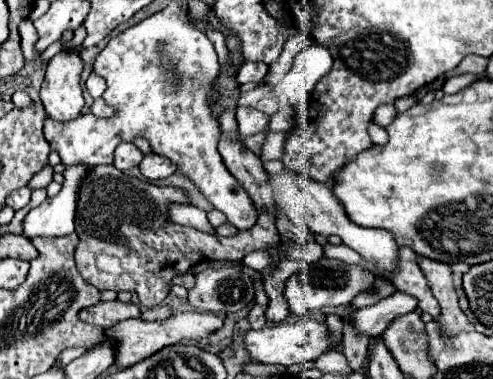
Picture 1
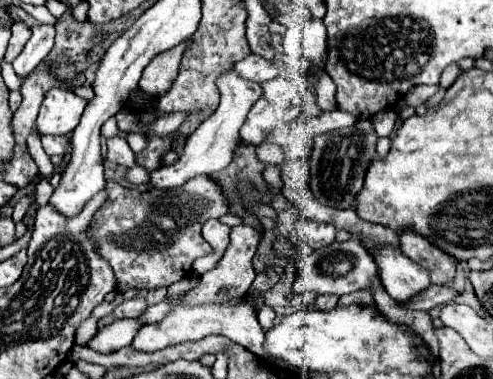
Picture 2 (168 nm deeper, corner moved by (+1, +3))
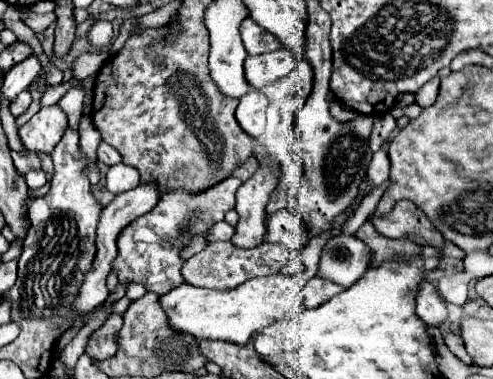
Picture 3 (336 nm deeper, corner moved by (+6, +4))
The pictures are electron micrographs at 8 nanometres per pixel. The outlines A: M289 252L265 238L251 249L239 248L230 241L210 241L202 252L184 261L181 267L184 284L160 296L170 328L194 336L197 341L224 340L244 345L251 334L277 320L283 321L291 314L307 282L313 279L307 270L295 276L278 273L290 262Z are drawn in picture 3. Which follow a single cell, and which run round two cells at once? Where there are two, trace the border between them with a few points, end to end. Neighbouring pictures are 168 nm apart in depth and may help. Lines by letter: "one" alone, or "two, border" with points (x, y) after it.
A: two, border (277, 273), (253, 277), (237, 287), (225, 290), (184, 283)

